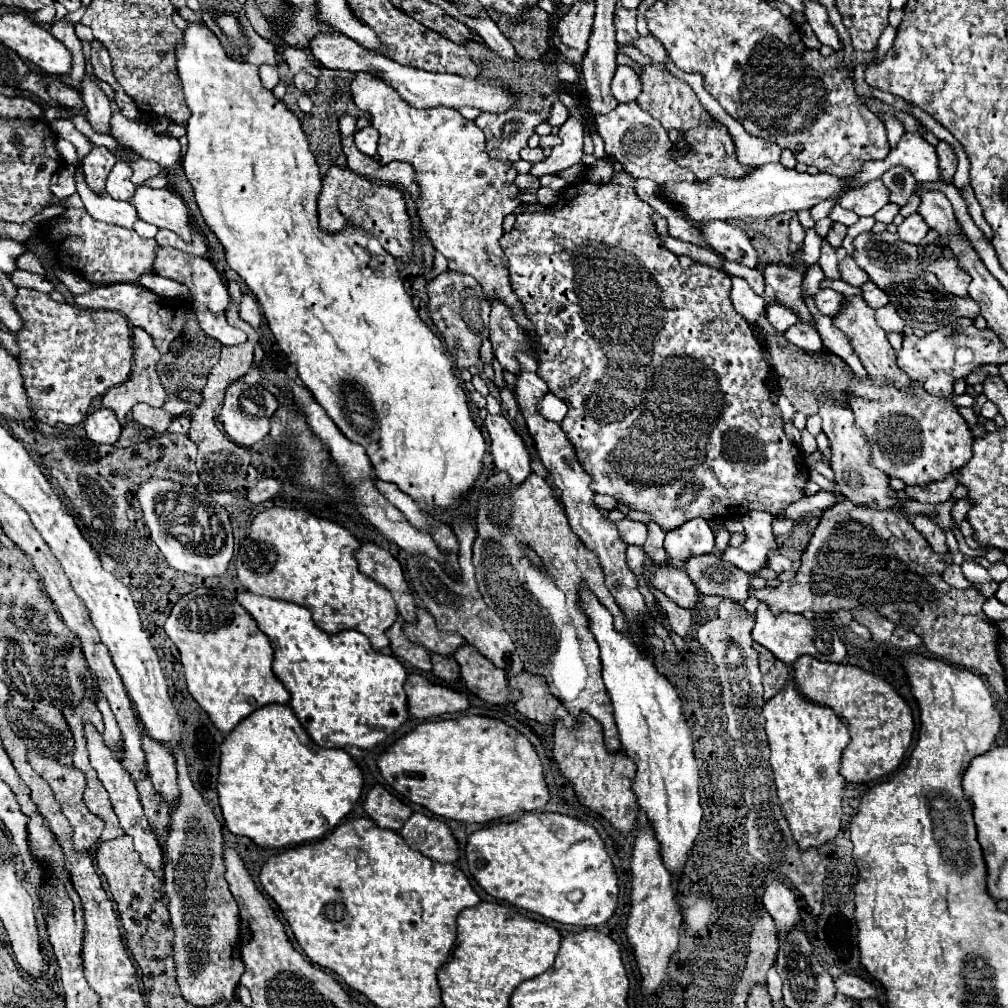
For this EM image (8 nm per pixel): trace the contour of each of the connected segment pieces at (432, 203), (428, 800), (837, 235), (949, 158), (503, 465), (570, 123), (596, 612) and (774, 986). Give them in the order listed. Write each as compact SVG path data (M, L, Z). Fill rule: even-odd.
M364 72L356 76L356 80L352 82L352 96L356 106L370 116L372 126L380 134L378 162L386 166L396 160L396 162L408 162L414 168L416 182L420 186L418 216L430 244L448 260L450 270L474 276L476 282L482 286L484 298L488 298L488 302L500 300L502 304L506 304L512 310L512 318L528 332L530 340L534 340L536 332L532 328L532 322L526 318L520 300L516 300L516 294L510 288L504 252L498 244L500 236L504 234L502 220L522 204L520 188L514 184L518 176L516 168L512 164L492 160L486 152L484 132L476 128L474 122L462 118L460 112L454 108L428 108L428 110L412 108L410 104L404 104L404 100L400 100L400 96L392 92L392 88L380 84L376 76L364 76Z
M460 716L456 720L422 722L376 760L382 778L404 798L436 816L486 824L520 812L542 808L550 794L542 776L542 762L526 736L502 720Z
M834 222L832 224L832 228L830 228L830 232L828 232L828 236L826 236L826 240L834 246L834 248L840 248L840 244L842 244L842 240L844 240L844 236L846 236L846 226L844 224L840 224L840 222Z
M940 142L936 146L936 154L938 154L938 160L940 160L940 176L942 176L940 182L950 184L952 178L954 178L954 172L956 172L956 164L958 164L956 156L946 142Z
M488 416L486 430L492 442L492 458L498 470L506 472L514 486L520 486L530 476L530 454L522 438L514 432L506 416Z
M568 114L568 120L560 126L558 134L562 134L562 144L552 148L552 154L546 160L532 166L532 172L530 172L532 176L540 178L544 174L558 174L564 168L570 168L572 164L578 164L580 158L584 156L582 154L584 126L574 114Z
M582 588L580 606L590 618L590 630L602 652L604 684L614 706L622 748L636 764L632 792L654 828L666 870L678 878L684 872L688 852L700 832L702 820L698 802L698 764L692 748L692 730L682 714L682 700L676 688L658 674L654 662L632 642L632 636L614 630L612 614L586 588Z
M772 966L768 970L768 992L770 992L774 1002L782 1002L782 980L776 972L776 966Z

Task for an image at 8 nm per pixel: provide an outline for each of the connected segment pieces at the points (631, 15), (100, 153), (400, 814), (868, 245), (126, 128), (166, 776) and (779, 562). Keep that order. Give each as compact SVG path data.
M623 7L614 12L614 28L616 28L616 44L618 46L632 46L638 38L637 9L628 10Z
M92 148L92 152L84 160L84 176L90 190L96 194L106 192L106 178L116 164L116 156L110 154L106 148Z
M380 784L370 788L370 792L366 794L364 810L374 824L396 832L402 828L404 820L408 820L408 814L412 814L412 810L404 802L400 802Z
M862 232L856 240L854 240L854 260L856 264L868 272L870 280L880 286L884 292L888 292L890 304L894 308L902 308L896 310L900 314L900 318L904 318L904 322L910 328L920 328L924 332L934 332L946 324L950 324L954 318L970 318L974 320L980 314L980 306L976 300L972 300L970 296L954 296L950 292L944 290L944 286L938 282L938 278L930 272L924 272L920 268L920 260L918 260L918 250L916 246L902 242L898 238L898 234L890 234L890 232L882 232L872 236L870 232Z
M120 112L112 114L112 132L120 144L136 150L146 160L154 160L164 168L174 166L180 160L180 142L176 138L158 136L144 122L130 122Z
M144 736L144 752L148 756L150 780L156 788L156 792L168 802L168 808L172 812L176 808L176 802L180 796L174 756L162 744L156 744L156 740L152 740L148 736Z
M772 554L772 556L770 556L768 566L770 566L776 574L780 574L780 572L786 572L786 570L792 570L792 568L794 568L792 560L788 560L788 558L786 558L786 556L782 556L782 554Z

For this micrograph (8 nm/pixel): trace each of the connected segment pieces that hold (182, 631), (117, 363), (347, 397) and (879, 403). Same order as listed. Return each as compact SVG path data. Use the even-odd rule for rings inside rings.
M200 586L184 594L172 606L164 630L180 650L180 664L184 668L184 680L188 692L204 708L204 712L210 716L212 724L220 732L230 732L240 720L244 720L248 714L252 714L254 710L266 704L288 704L290 700L288 690L280 684L280 680L270 670L274 660L274 650L270 646L270 640L268 636L264 636L264 632L260 632L260 628L256 628L256 622L236 602L232 592L224 588Z
M18 288L14 296L14 310L22 318L22 330L14 336L20 350L20 374L30 398L30 408L40 422L48 426L58 422L76 426L86 418L88 406L96 396L102 396L108 388L128 380L132 370L132 328L118 312L84 310L78 306L60 304L54 302L48 294L32 288Z
M188 22L188 28L184 32L184 44L178 46L178 76L182 80L186 104L192 112L190 120L186 122L188 130L188 150L182 160L182 166L186 170L188 182L194 188L194 198L200 208L200 214L206 222L206 226L216 234L220 244L224 246L226 252L226 262L228 266L238 272L238 276L248 284L252 294L258 298L262 312L268 320L268 326L276 338L278 348L288 356L288 362L296 366L298 378L302 384L312 392L316 402L326 410L326 414L334 420L334 424L340 428L340 432L350 440L360 444L366 450L366 456L370 458L370 464L374 468L374 476L384 482L396 484L404 494L408 494L416 502L424 502L430 510L454 510L456 506L462 504L462 500L468 496L468 492L474 488L478 476L482 474L482 458L486 452L484 436L474 424L466 394L460 388L460 380L454 374L454 364L450 356L444 352L442 342L430 332L430 328L420 320L418 310L412 306L410 296L406 294L402 280L398 276L398 268L392 256L384 252L380 242L372 236L368 236L362 228L346 226L342 232L336 234L326 234L319 228L319 217L317 210L317 199L321 190L321 176L316 164L316 158L312 156L308 148L308 138L302 132L300 120L286 108L284 102L276 100L272 92L268 92L258 76L258 68L250 68L250 64L240 64L236 60L230 60L220 46L220 40L204 26L204 24L192 24ZM344 384L362 384L364 390L358 392L360 388L348 388L344 392ZM316 386L322 386L320 392L316 392Z
M854 374L852 386L854 394L848 404L856 416L856 426L864 430L872 446L872 464L890 478L900 478L904 484L928 484L944 480L972 458L974 434L948 400L920 390L920 384L912 384L912 392L900 392L892 386L874 388L870 378L860 382Z

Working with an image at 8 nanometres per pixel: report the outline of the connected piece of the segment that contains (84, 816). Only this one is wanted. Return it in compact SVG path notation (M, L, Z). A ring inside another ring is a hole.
M28 754L28 762L32 764L32 768L50 784L50 788L54 790L56 800L62 806L64 816L70 820L72 828L74 828L74 846L78 850L92 850L92 846L98 844L98 838L104 830L104 820L96 814L92 814L86 804L82 802L82 794L86 788L86 776L82 770L78 770L74 764L56 764L56 760L44 760L44 756L38 754Z

